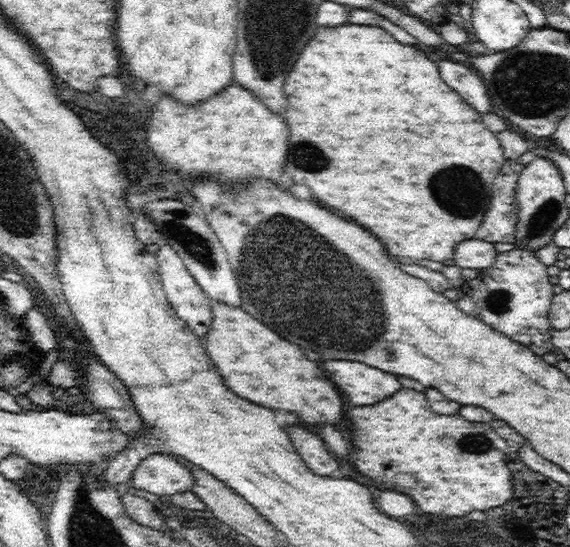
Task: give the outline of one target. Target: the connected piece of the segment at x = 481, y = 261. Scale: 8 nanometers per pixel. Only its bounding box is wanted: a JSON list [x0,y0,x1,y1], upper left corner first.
[454,238,497,268]

